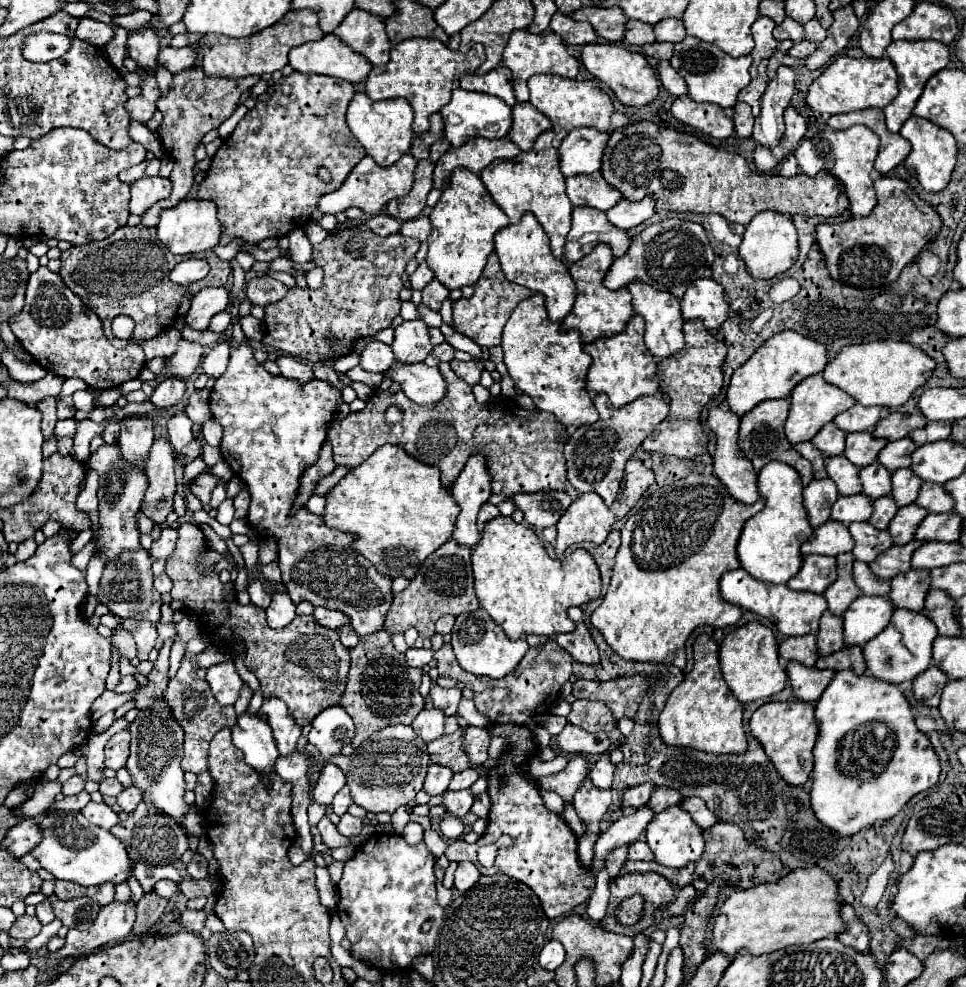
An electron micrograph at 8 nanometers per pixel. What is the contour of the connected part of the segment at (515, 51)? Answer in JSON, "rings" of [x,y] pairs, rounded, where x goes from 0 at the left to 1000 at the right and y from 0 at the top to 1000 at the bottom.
{"rings":[[[532,30],[528,34],[528,41],[522,49],[520,55],[520,63],[524,69],[530,71],[530,81],[532,81],[532,95],[536,103],[545,103],[547,101],[547,79],[553,75],[578,75],[582,79],[596,79],[600,67],[598,61],[592,59],[586,53],[586,47],[582,43],[582,39],[573,32],[563,32],[563,34],[549,34],[547,30]]]}

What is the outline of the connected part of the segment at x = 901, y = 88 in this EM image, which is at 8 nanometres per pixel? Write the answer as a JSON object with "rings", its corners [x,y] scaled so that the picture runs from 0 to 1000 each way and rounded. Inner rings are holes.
{"rings":[[[930,41],[917,49],[917,55],[925,63],[930,73],[930,97],[928,101],[923,101],[923,105],[915,109],[915,118],[917,118],[919,132],[930,134],[932,128],[944,118],[944,109],[948,107],[948,101],[952,99],[959,81],[969,73],[973,73],[975,69],[979,69],[979,65],[983,63],[983,53],[981,47],[969,41]]]}

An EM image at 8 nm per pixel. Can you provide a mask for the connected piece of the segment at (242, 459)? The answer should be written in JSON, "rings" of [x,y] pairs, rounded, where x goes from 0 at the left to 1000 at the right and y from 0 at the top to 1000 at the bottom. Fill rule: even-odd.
{"rings":[[[238,342],[234,347],[238,349],[238,369],[219,393],[217,415],[219,424],[232,434],[230,464],[257,490],[261,505],[257,517],[259,533],[271,545],[288,545],[292,588],[304,612],[319,608],[325,614],[352,618],[362,624],[362,632],[373,644],[393,638],[406,608],[406,588],[391,582],[377,563],[362,555],[364,541],[340,535],[331,523],[321,521],[317,515],[300,523],[311,482],[327,468],[340,434],[352,409],[356,409],[352,395],[329,383],[311,389],[308,385],[282,381],[261,361],[257,344],[248,351],[240,351]],[[269,458],[277,458],[277,466],[271,466]]]}

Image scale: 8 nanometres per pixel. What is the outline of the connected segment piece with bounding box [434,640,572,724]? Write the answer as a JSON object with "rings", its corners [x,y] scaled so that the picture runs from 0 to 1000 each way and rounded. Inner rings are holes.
{"rings":[[[567,648],[565,652],[557,652],[557,655],[549,657],[545,661],[545,665],[540,667],[540,671],[534,675],[534,679],[528,681],[520,689],[509,689],[509,687],[501,687],[501,685],[495,687],[495,685],[480,681],[472,671],[472,665],[470,665],[466,652],[460,652],[455,659],[451,659],[449,667],[453,671],[455,685],[464,685],[464,687],[470,687],[470,689],[487,695],[491,701],[491,713],[493,713],[495,721],[501,727],[505,727],[505,732],[513,732],[513,734],[524,734],[524,732],[542,734],[545,729],[569,719],[573,715],[573,711],[578,709],[580,695],[592,683],[592,665],[588,661],[584,661],[576,652],[576,648]]]}

